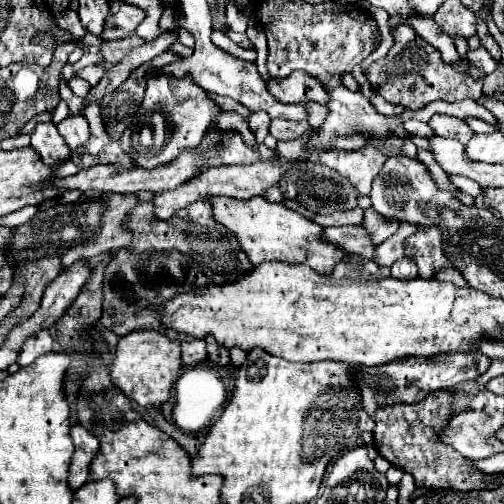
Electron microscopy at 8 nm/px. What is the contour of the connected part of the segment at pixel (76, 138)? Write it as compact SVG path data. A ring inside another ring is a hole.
M67 116L63 122L57 124L57 130L65 138L65 144L71 150L77 150L77 146L83 146L89 138L89 124L85 116Z

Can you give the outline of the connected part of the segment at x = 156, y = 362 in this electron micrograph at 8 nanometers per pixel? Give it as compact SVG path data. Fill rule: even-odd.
M137 330L119 338L115 348L115 360L109 368L111 382L117 386L129 400L135 400L139 406L157 406L171 398L173 384L181 376L181 346L175 340L169 340L157 330Z

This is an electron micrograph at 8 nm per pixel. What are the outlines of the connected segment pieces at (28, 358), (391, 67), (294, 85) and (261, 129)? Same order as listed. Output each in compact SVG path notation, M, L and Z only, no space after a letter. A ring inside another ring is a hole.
M49 330L35 332L31 338L27 338L27 342L17 358L17 366L25 368L25 366L33 364L41 354L47 354L51 348L53 348L53 336L49 334Z
M405 24L397 26L395 44L389 50L389 54L369 66L369 84L387 102L401 104L407 110L419 110L439 98L447 100L447 102L455 102L455 100L463 100L463 98L479 100L483 96L481 82L443 64L441 54L437 50L433 50L433 46L429 46L423 38L417 38L417 32Z
M297 70L287 78L267 80L267 88L275 98L279 98L285 104L303 104L307 100L327 104L329 100L329 94L317 82L317 78L313 78L311 74L305 74L303 70Z
M251 112L249 116L247 116L247 122L249 122L249 126L251 126L251 130L255 132L255 138L257 138L257 142L263 142L265 140L265 136L269 134L269 114L265 114L265 112Z

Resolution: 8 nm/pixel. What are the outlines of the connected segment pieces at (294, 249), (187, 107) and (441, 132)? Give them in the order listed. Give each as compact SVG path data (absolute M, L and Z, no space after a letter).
M209 196L213 218L223 224L239 240L243 252L251 264L261 262L285 262L285 264L305 264L319 274L329 274L337 262L343 260L343 250L321 240L321 226L307 220L295 210L283 204L271 204L263 196L253 196L249 200L235 200L227 196Z
M155 76L147 82L147 92L141 108L133 116L131 126L125 128L119 138L121 148L139 168L157 168L173 162L181 152L199 146L207 132L211 118L219 112L219 106L207 98L207 92L199 88L191 78L175 80L173 76Z
M435 114L435 116L439 116L439 120L433 118L433 120L429 122L429 126L433 128L433 132L435 132L437 136L457 138L463 145L466 145L473 136L473 131L465 119L447 116L445 114Z

